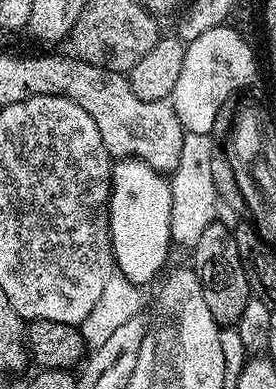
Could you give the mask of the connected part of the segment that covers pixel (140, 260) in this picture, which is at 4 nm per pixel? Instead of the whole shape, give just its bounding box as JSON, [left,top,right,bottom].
[110,159,172,280]

